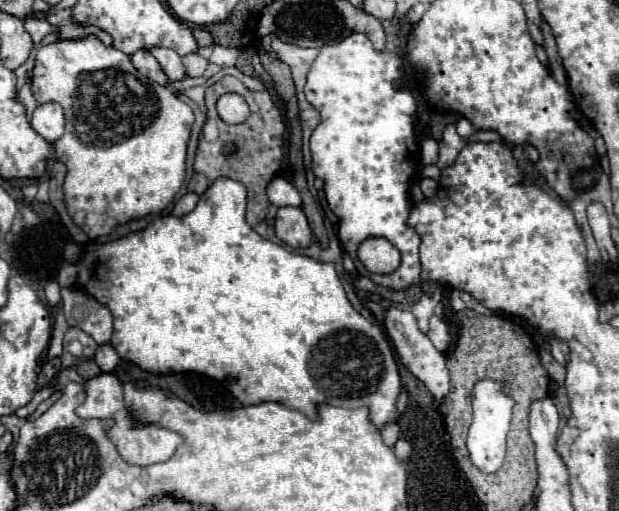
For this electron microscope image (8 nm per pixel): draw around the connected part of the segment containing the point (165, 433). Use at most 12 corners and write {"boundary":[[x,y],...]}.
{"boundary":[[113,373],[85,381],[83,419],[111,421],[107,435],[129,465],[173,457],[183,437],[137,427]]}

